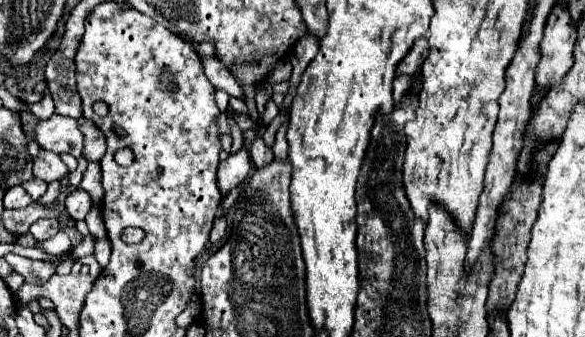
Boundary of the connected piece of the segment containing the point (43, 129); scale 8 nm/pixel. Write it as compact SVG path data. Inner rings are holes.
M53 114L49 120L39 122L35 126L35 140L43 150L51 150L55 154L71 154L78 160L83 148L83 136L79 134L79 126L75 120L67 116Z

